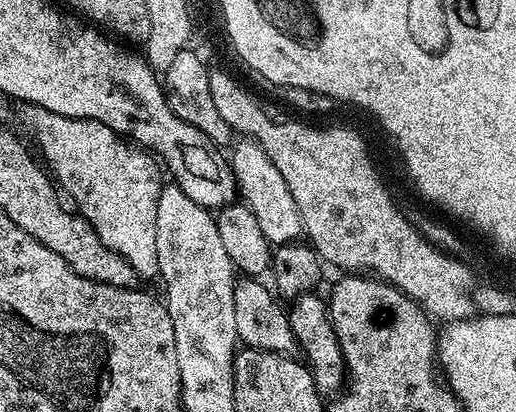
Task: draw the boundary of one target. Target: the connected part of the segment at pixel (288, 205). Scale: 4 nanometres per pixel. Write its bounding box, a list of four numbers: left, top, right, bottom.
[229,139,305,246]

